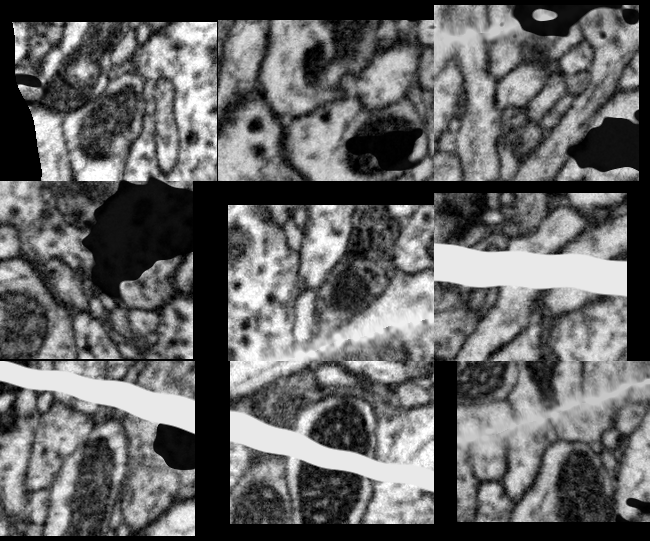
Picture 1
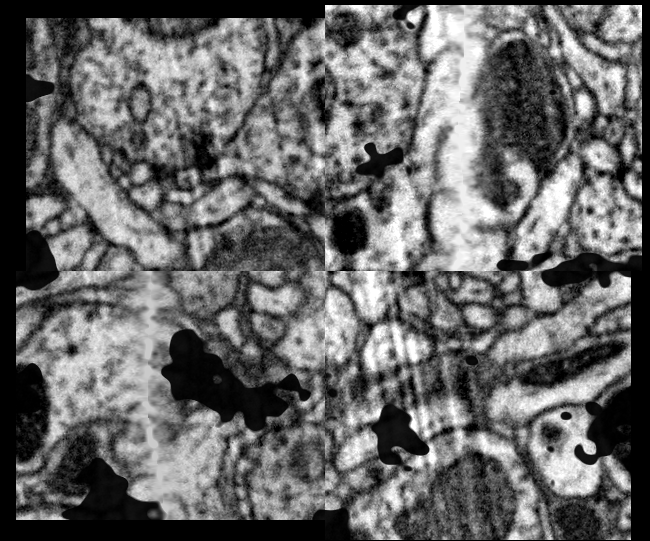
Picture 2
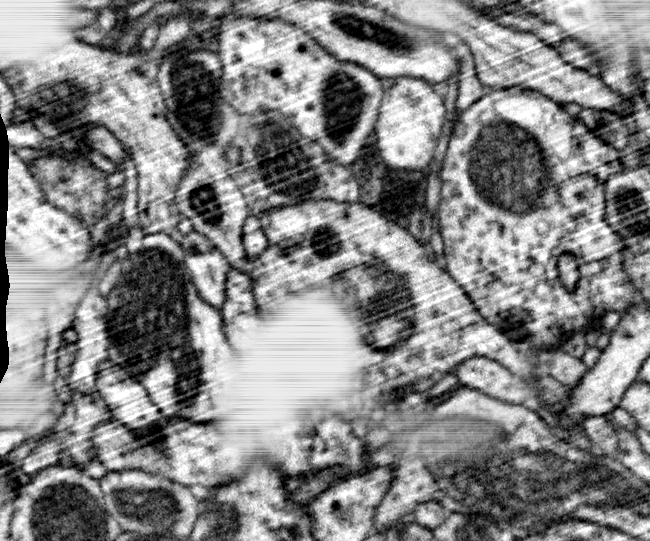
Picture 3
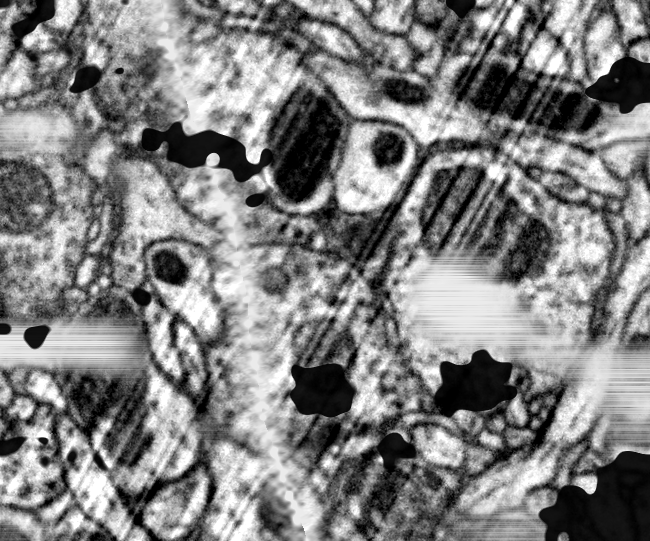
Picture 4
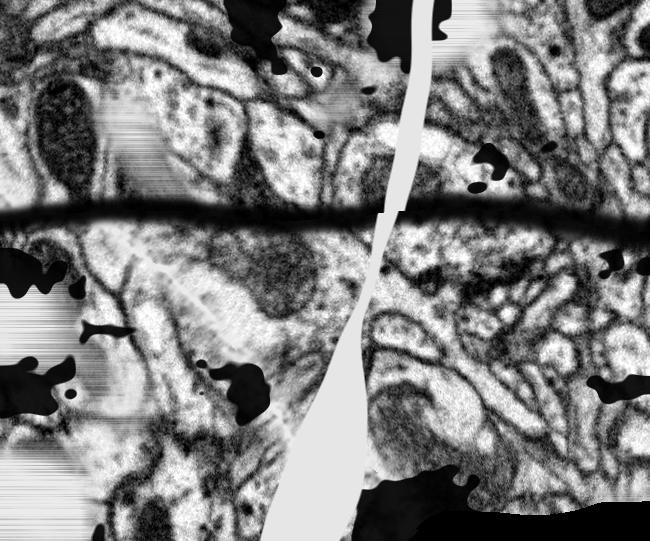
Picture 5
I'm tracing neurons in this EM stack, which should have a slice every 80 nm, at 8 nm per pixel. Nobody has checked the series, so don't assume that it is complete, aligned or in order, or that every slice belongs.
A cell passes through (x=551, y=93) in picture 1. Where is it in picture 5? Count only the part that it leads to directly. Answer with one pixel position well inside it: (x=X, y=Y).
(x=549, y=404)

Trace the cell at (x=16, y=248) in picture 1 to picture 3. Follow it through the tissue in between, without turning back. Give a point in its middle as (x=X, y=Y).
(x=481, y=374)

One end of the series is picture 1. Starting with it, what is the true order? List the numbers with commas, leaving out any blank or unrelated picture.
1, 5, 3, 2, 4

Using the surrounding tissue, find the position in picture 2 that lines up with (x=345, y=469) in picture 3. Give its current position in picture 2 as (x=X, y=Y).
(x=347, y=257)

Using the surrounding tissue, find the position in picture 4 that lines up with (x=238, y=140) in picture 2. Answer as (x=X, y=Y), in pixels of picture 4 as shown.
(x=418, y=377)

